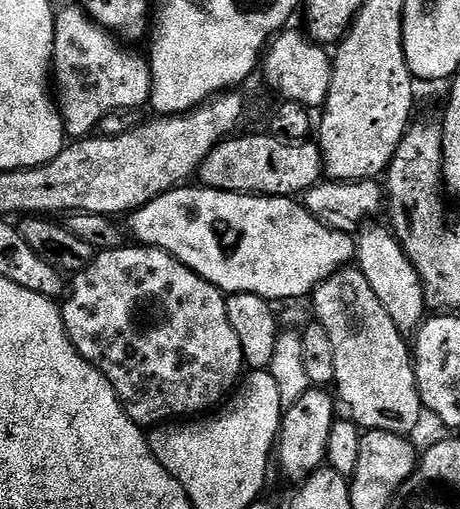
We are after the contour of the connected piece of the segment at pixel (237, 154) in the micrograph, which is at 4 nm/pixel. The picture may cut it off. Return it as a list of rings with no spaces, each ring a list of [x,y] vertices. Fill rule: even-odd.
[[[271,134],[241,135],[230,137],[219,143],[202,161],[197,169],[196,178],[200,186],[210,187],[216,191],[234,191],[240,195],[283,195],[297,197],[310,191],[317,183],[322,182],[325,162],[321,156],[321,149],[316,142],[288,143],[286,139],[276,139]]]

